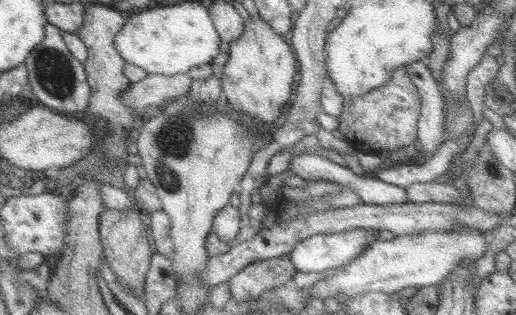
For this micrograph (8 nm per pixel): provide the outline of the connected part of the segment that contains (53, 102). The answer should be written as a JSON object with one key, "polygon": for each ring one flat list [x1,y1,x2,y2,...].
{"polygon":[[45,24,43,39,25,57,23,67,27,69,28,85,35,99,45,108,70,116,80,116,81,111,88,106,91,90,82,64,67,51,62,31,56,26]]}

